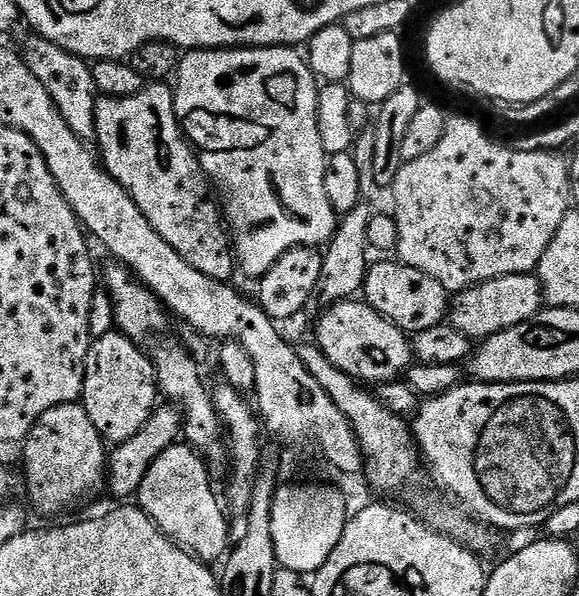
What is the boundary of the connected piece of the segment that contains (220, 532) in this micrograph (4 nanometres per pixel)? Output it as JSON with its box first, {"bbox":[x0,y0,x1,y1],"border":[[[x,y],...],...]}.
{"bbox":[138,441,230,565],"border":[[[177,441],[161,453],[154,465],[150,465],[138,492],[138,505],[152,518],[154,525],[158,525],[166,538],[203,563],[216,565],[230,551],[229,516],[222,506],[221,496],[219,499],[212,488],[208,470],[209,464],[202,458],[201,452],[187,442]]]}

